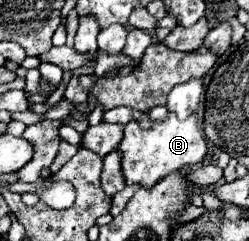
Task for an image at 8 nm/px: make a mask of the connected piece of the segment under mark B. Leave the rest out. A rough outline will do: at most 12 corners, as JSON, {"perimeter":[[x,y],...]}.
{"perimeter":[[195,112],[125,126],[127,184],[151,188],[207,156]]}

